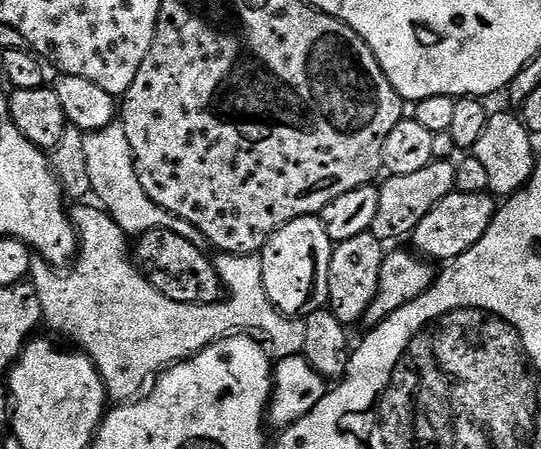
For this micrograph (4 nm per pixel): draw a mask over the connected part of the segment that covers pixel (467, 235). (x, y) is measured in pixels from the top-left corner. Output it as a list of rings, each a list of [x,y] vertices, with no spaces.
[[[454,192],[437,204],[433,211],[418,224],[418,228],[410,235],[415,253],[428,260],[437,258],[440,264],[451,263],[453,258],[466,254],[470,248],[478,244],[492,228],[494,219],[498,214],[498,202],[491,193],[461,194]]]

